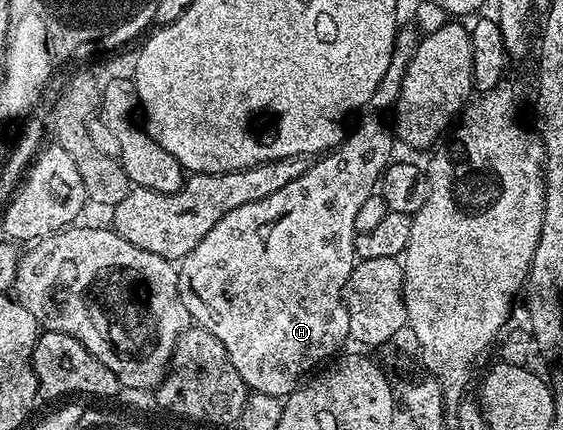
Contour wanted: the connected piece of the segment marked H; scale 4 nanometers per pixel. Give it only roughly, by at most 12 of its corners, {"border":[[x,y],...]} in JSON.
{"border":[[419,30],[358,126],[180,262],[247,390],[289,397],[350,337],[356,214],[395,156]]}

